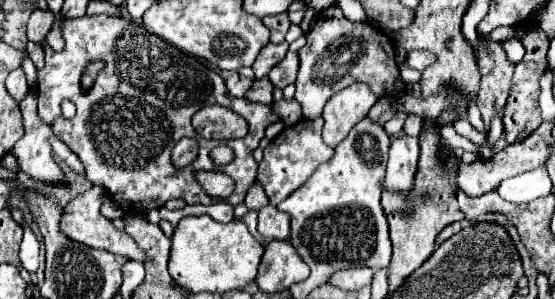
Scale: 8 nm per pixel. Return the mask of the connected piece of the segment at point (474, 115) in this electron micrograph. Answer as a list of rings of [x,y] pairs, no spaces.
[[[474,100],[470,102],[470,108],[468,108],[468,120],[470,120],[470,124],[472,124],[478,132],[482,132],[484,136],[488,136],[488,130],[484,128],[484,122],[482,122],[480,110],[478,110],[478,106],[476,106],[476,102],[474,102]]]

